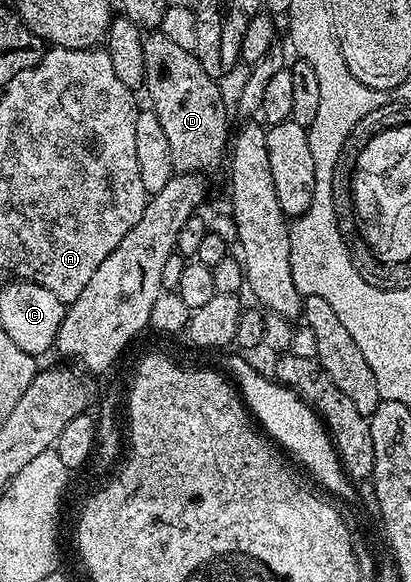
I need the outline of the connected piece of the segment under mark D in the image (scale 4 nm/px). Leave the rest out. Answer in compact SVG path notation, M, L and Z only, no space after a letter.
M159 32L144 35L143 72L145 73L144 93L149 93L148 105L159 116L159 124L167 135L167 145L171 147L171 164L178 174L201 174L205 170L213 170L222 165L231 142L229 130L229 114L227 104L221 95L218 79L207 76L194 51L179 48L167 36Z

